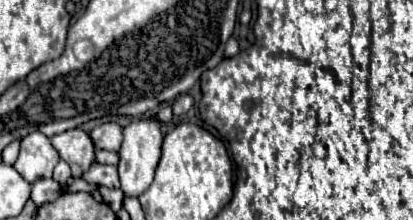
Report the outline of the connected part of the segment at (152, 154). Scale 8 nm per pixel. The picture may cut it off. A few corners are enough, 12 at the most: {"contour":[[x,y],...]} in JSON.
{"contour":[[157,118],[123,128],[119,178],[125,196],[151,186],[161,158]]}

